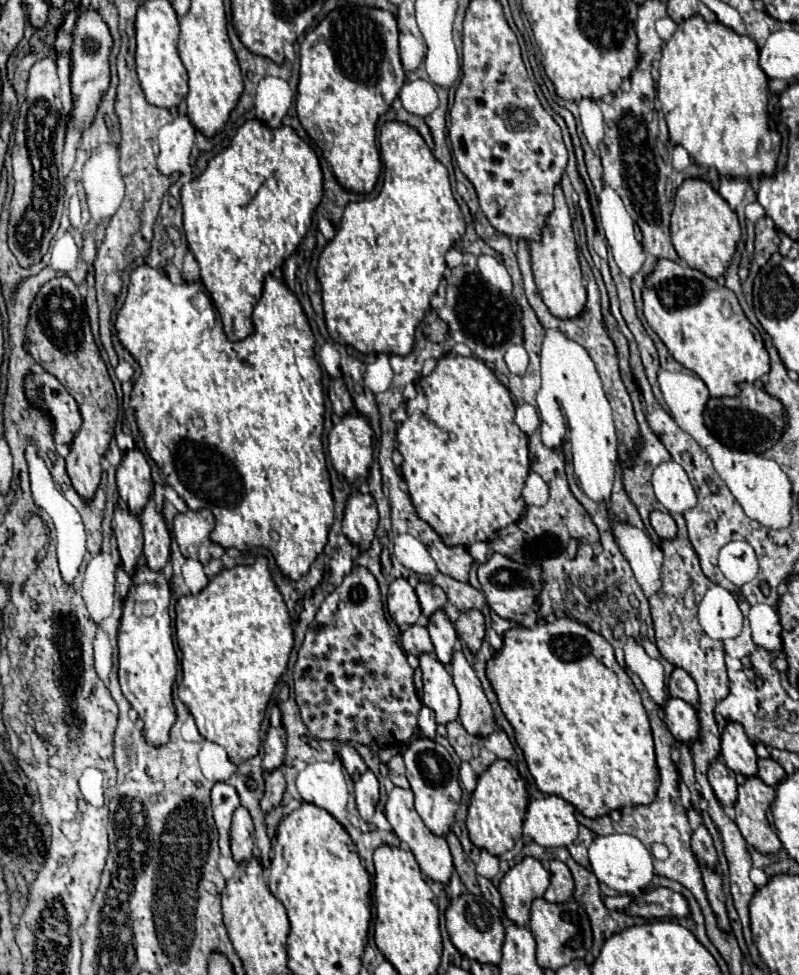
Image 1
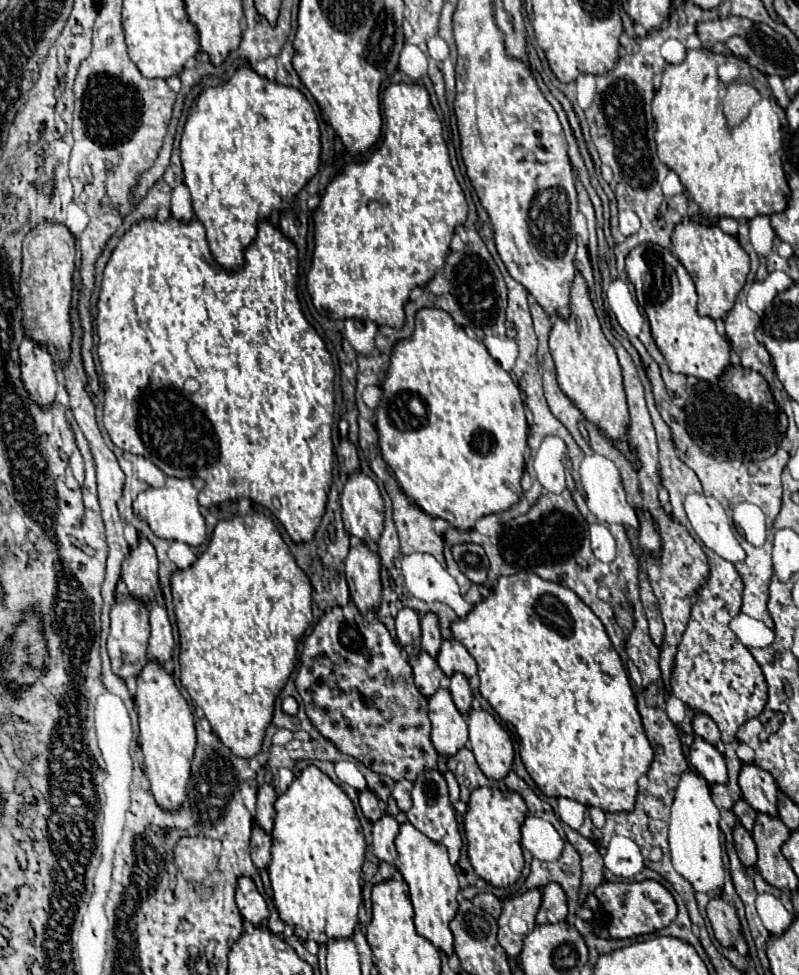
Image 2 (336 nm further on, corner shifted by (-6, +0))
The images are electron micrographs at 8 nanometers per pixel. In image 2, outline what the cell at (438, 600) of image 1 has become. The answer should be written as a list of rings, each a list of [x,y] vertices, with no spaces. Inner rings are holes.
[[[432,612],[424,614],[420,618],[420,624],[422,624],[422,648],[432,658],[436,658],[440,644],[442,644],[442,636],[440,636],[440,628],[438,628],[438,616],[432,614]]]

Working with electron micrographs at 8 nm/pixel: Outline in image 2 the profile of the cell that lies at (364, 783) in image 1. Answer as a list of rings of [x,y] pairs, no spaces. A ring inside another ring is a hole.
[[[384,814],[372,828],[372,836],[374,836],[374,844],[372,844],[372,850],[374,850],[374,856],[380,860],[380,862],[388,862],[388,864],[394,864],[396,860],[396,846],[394,846],[394,838],[398,836],[398,830],[400,830],[400,824]]]

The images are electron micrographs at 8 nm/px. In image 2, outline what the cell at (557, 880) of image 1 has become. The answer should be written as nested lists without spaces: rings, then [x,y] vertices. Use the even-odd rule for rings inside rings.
[[[548,884],[548,888],[542,890],[542,904],[536,916],[536,924],[564,922],[566,914],[568,914],[568,908],[566,908],[564,890],[558,884]]]

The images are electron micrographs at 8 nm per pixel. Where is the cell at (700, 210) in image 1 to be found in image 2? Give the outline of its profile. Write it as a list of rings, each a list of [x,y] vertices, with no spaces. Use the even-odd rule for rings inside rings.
[[[682,220],[672,234],[672,252],[696,284],[698,314],[710,316],[712,320],[724,318],[732,310],[738,292],[744,288],[750,270],[750,258],[738,240],[730,234],[724,234],[718,226],[702,226],[692,220]]]

